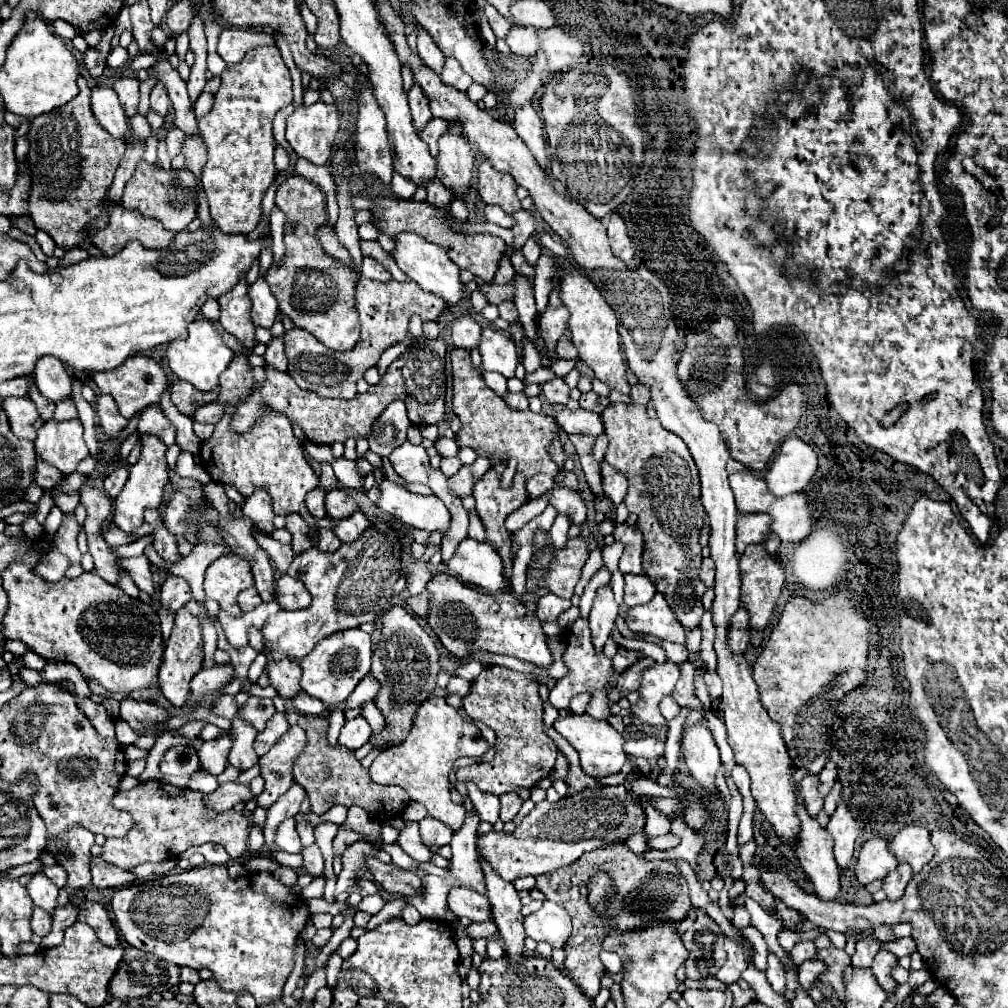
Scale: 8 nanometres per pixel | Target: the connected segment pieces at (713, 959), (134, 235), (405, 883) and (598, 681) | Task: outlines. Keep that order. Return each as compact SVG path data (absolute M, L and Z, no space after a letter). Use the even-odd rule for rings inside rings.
M699 912L693 926L683 934L683 944L689 950L689 958L685 960L685 968L687 968L687 978L693 980L701 980L707 976L713 976L723 964L725 964L725 948L723 948L725 936L719 930L719 926L715 924L713 918L709 918L705 912Z
M103 200L103 204L109 212L109 222L93 236L93 244L97 244L105 256L115 256L129 240L139 240L145 248L161 250L167 248L175 236L175 232L167 232L155 218L145 218L139 212L131 212L119 206L119 202Z
M373 856L365 858L365 868L373 876L373 880L393 896L419 896L421 894L421 878L409 870L395 866L393 862L385 864Z
M577 618L575 624L565 632L563 642L567 644L567 650L563 652L563 662L569 668L569 686L573 686L573 692L589 692L591 694L591 702L587 708L587 714L599 720L607 720L611 716L609 704L607 704L607 690L615 688L615 684L619 682L619 674L613 670L613 662L603 654L603 652L595 652L593 644L591 644L591 632L589 632L589 624L585 618Z

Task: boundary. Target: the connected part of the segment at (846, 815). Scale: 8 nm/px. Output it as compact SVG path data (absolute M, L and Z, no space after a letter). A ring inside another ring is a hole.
M847 802L837 804L835 814L831 816L831 822L827 824L827 830L835 838L835 860L841 868L849 866L855 850L855 840L859 836L859 824L853 818L853 814L847 808Z

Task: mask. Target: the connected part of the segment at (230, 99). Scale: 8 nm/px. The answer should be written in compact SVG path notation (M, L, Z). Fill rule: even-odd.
M277 46L271 48L253 48L245 54L245 58L237 64L231 64L221 74L221 86L215 94L215 104L209 114L199 118L199 132L203 142L207 144L207 162L201 172L201 184L207 194L209 210L213 222L227 234L249 234L257 228L261 218L261 200L265 190L269 188L277 168L273 164L273 150L275 138L271 132L275 114L293 102L293 88L291 88L291 74L281 58Z

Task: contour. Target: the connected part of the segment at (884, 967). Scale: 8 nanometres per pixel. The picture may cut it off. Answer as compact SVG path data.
M879 950L877 956L873 958L873 964L871 964L871 970L879 982L879 986L885 990L885 992L893 992L897 988L897 984L893 982L891 978L891 968L895 966L897 962L897 956L893 952L887 952L887 950Z

